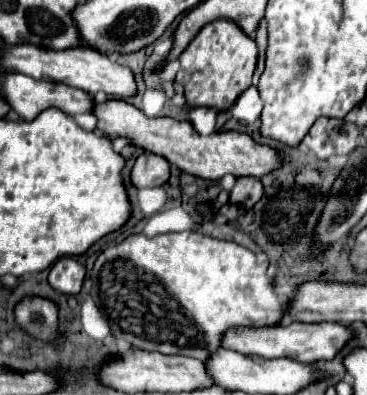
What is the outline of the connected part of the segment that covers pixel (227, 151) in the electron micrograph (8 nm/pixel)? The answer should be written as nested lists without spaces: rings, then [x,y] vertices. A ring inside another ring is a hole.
[[[106,100],[96,102],[92,114],[98,118],[96,130],[104,136],[126,138],[132,146],[138,146],[146,152],[166,158],[170,164],[178,166],[182,172],[200,176],[206,180],[220,180],[224,174],[238,176],[266,176],[276,168],[284,166],[284,160],[278,156],[278,150],[258,144],[254,138],[242,132],[214,132],[198,134],[192,122],[176,122],[174,118],[146,118],[134,104],[126,100]]]

